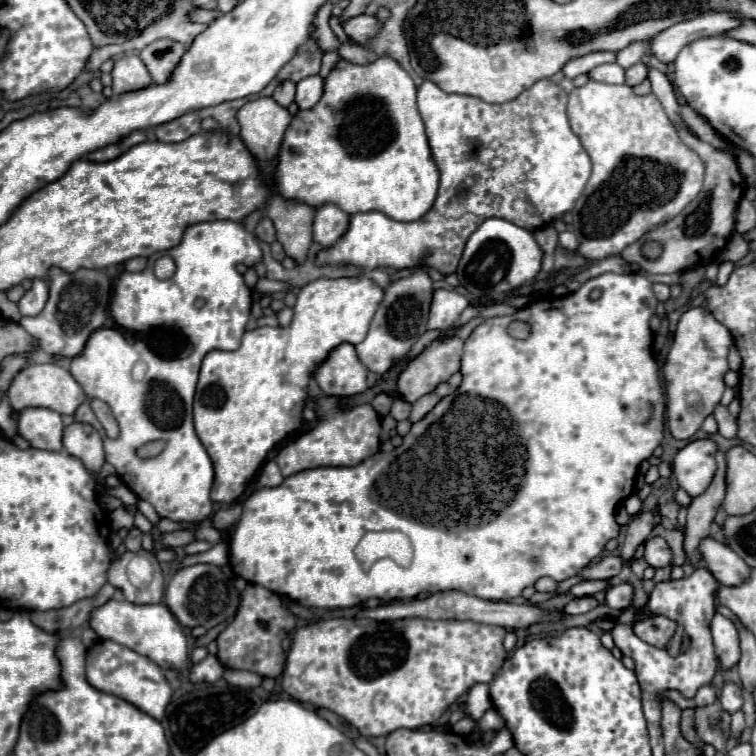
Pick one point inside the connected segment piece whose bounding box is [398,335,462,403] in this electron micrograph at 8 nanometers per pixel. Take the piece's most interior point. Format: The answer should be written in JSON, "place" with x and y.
{"place":[440,360]}

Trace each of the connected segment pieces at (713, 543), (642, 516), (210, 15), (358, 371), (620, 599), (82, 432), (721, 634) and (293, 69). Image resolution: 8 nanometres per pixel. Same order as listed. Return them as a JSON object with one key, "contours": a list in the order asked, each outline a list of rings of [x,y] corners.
{"contours":[[[[704,537],[698,545],[698,551],[700,551],[706,567],[712,571],[712,575],[722,585],[742,583],[742,579],[746,579],[746,575],[750,575],[750,567],[726,543],[720,543],[712,537]]],[[[638,513],[632,519],[632,523],[626,529],[626,537],[622,543],[622,553],[620,553],[624,565],[630,565],[638,545],[650,537],[652,527],[654,527],[654,515],[652,513]]],[[[194,9],[190,11],[188,19],[194,23],[212,23],[220,13],[218,11],[204,11],[204,9]]],[[[338,345],[316,369],[316,383],[326,395],[350,397],[366,391],[366,367],[360,363],[354,345]]],[[[620,583],[608,589],[606,593],[606,605],[610,605],[612,609],[624,609],[630,607],[634,599],[634,587],[630,583]]],[[[72,423],[64,429],[62,437],[64,449],[80,459],[88,471],[98,473],[104,463],[104,451],[102,451],[102,437],[94,427],[86,427],[82,423]]],[[[716,613],[712,619],[712,639],[714,639],[714,649],[716,657],[722,667],[730,669],[732,665],[738,663],[740,659],[740,641],[738,641],[738,629],[736,625],[726,619],[724,615]]],[[[310,37],[306,43],[302,43],[294,55],[294,59],[290,59],[278,73],[278,83],[284,83],[284,81],[292,81],[292,83],[298,83],[302,81],[304,77],[310,77],[310,75],[316,75],[320,71],[320,65],[322,65],[322,55],[324,51],[320,49],[318,41],[314,37]]]]}

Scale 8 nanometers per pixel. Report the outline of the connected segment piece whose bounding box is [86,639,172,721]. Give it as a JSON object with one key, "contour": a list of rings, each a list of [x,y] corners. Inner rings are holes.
{"contour":[[[104,639],[90,647],[90,653],[86,657],[86,677],[92,687],[96,687],[104,693],[118,695],[120,699],[134,703],[140,711],[146,711],[150,717],[154,717],[158,721],[164,717],[164,711],[172,697],[172,689],[170,689],[168,681],[164,679],[158,665],[150,663],[146,657],[142,657],[136,651],[122,647],[110,639]]]}

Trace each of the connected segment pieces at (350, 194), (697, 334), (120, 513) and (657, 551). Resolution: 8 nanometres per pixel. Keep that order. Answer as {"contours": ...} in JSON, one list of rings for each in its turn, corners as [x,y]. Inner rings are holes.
{"contours":[[[[390,57],[360,67],[340,61],[326,77],[324,95],[310,111],[298,111],[284,135],[276,167],[276,191],[286,199],[304,201],[312,207],[334,203],[348,215],[380,211],[394,221],[416,221],[432,207],[438,193],[440,173],[430,153],[424,123],[416,107],[416,85],[412,77]]],[[[694,307],[680,317],[678,329],[672,339],[672,347],[662,367],[668,399],[666,403],[668,427],[674,439],[690,439],[700,429],[702,421],[720,403],[720,397],[726,389],[724,373],[728,371],[726,355],[730,345],[732,345],[730,331],[722,323],[718,323],[706,309]]],[[[118,507],[116,511],[112,511],[112,523],[114,523],[114,531],[118,531],[120,527],[126,527],[126,529],[132,529],[132,515],[130,515],[130,511],[126,511],[124,507]]],[[[652,537],[644,545],[646,545],[644,559],[654,569],[662,569],[662,567],[668,567],[672,563],[672,551],[662,537]]]]}

